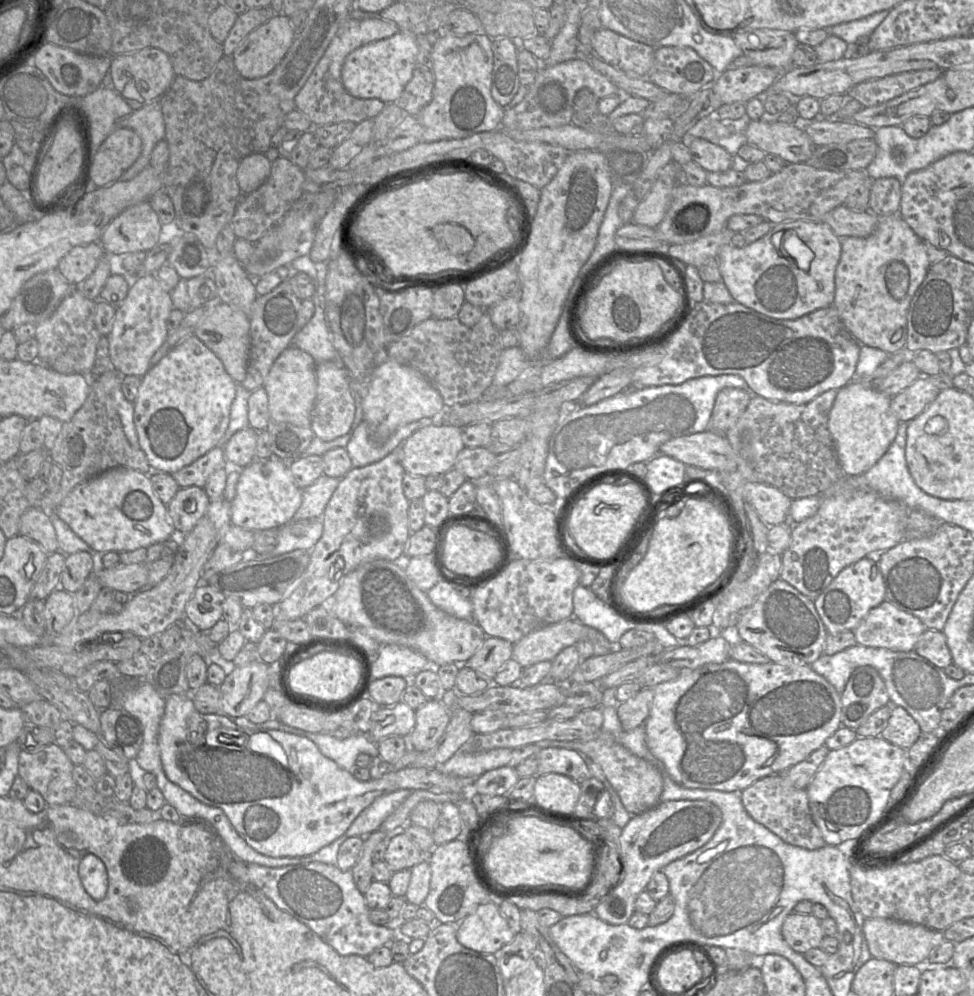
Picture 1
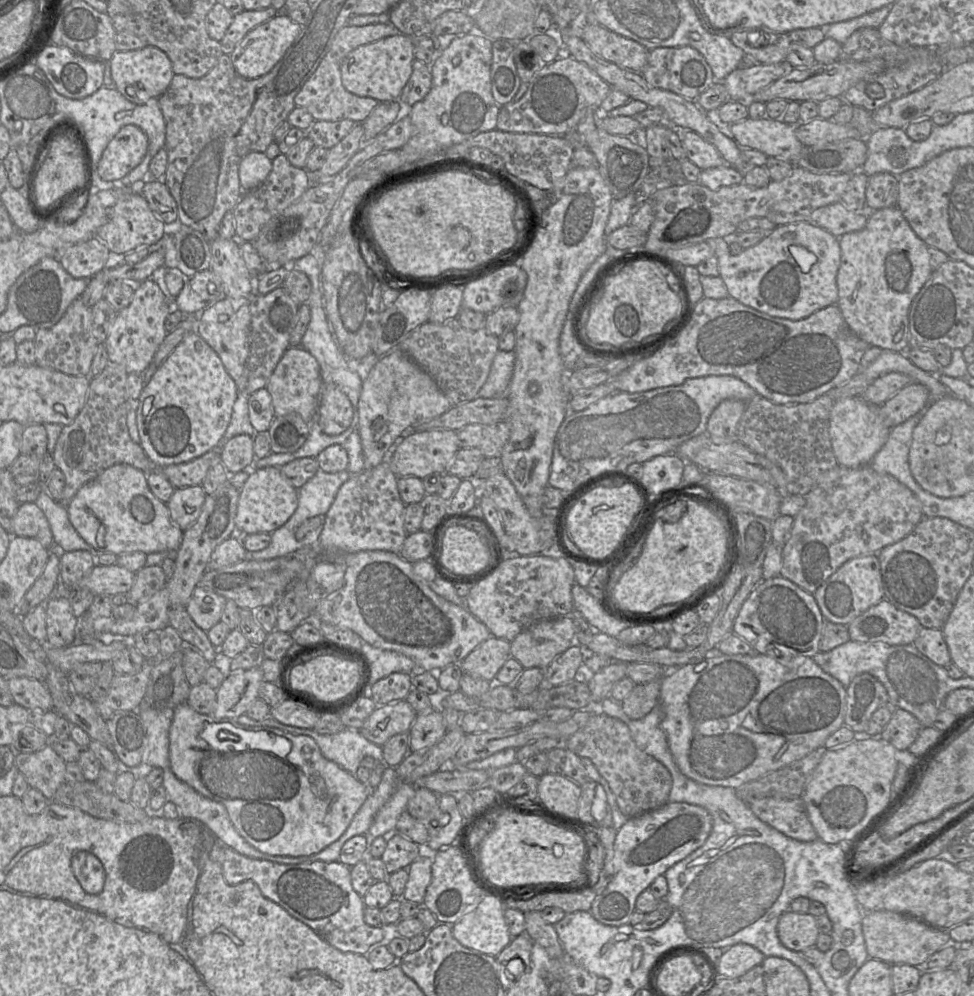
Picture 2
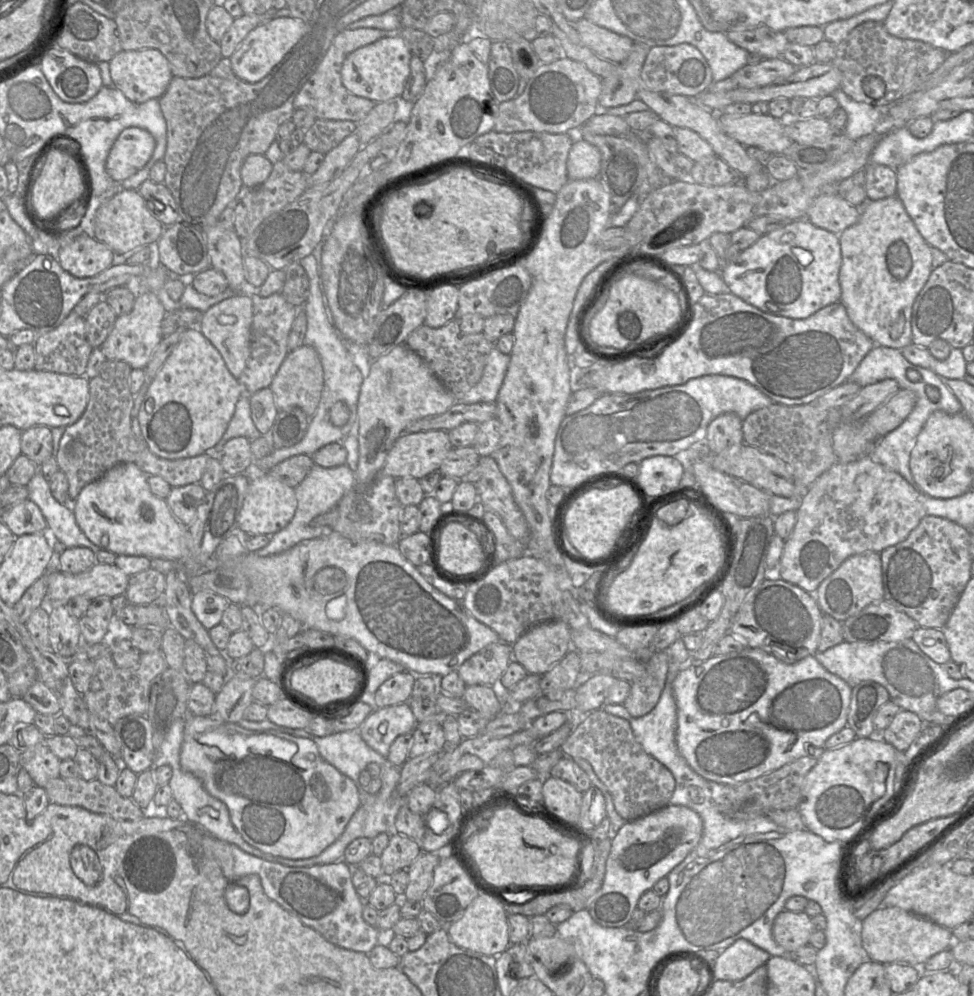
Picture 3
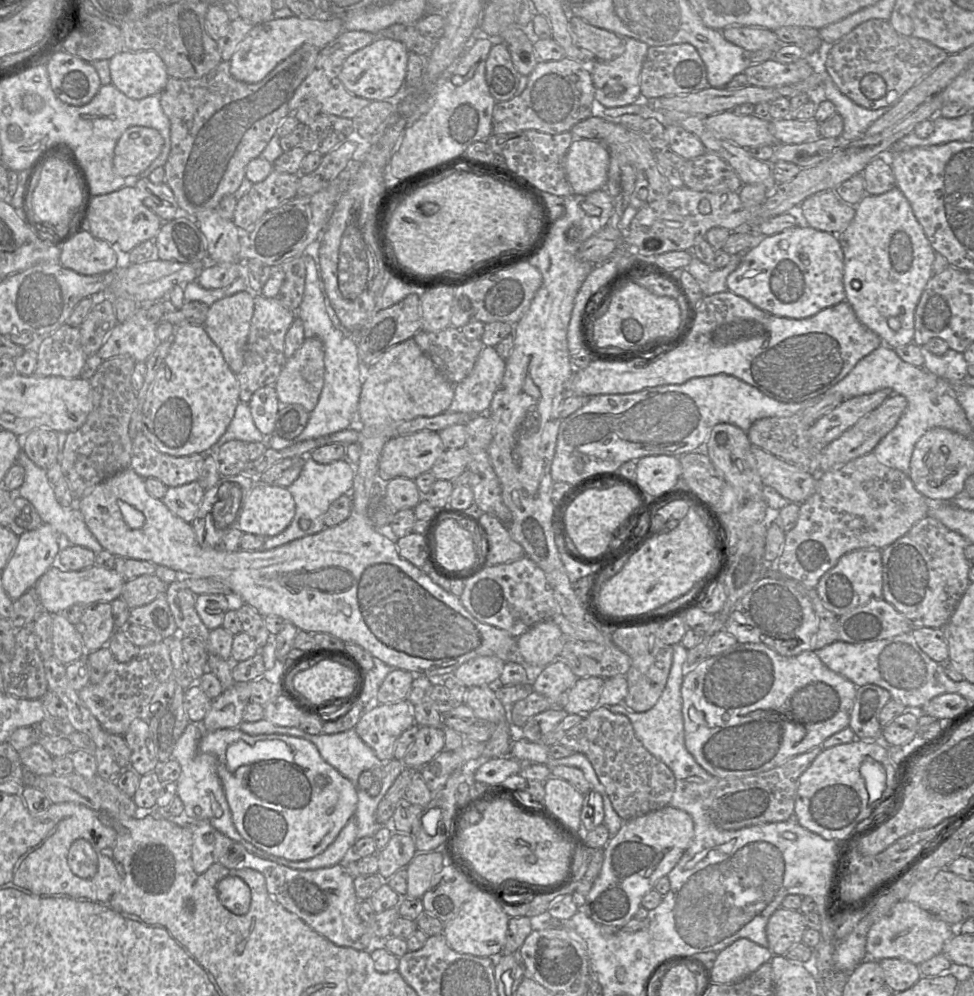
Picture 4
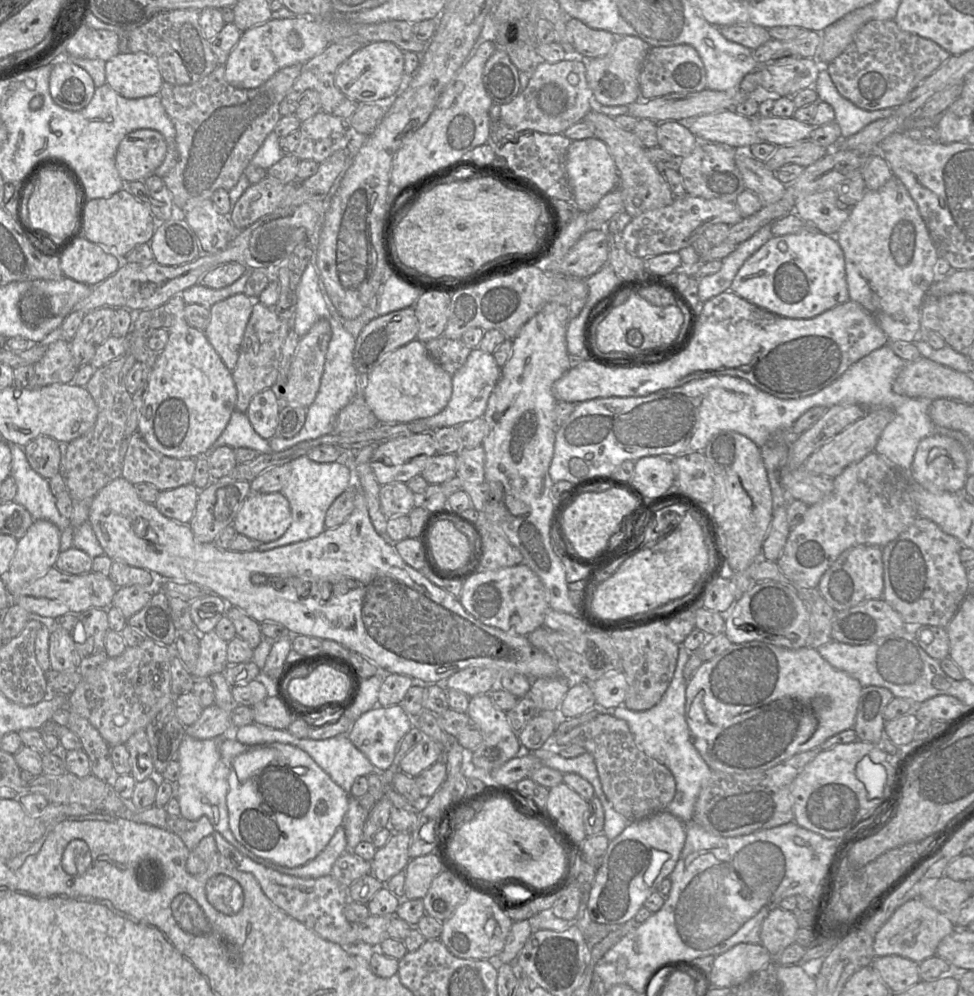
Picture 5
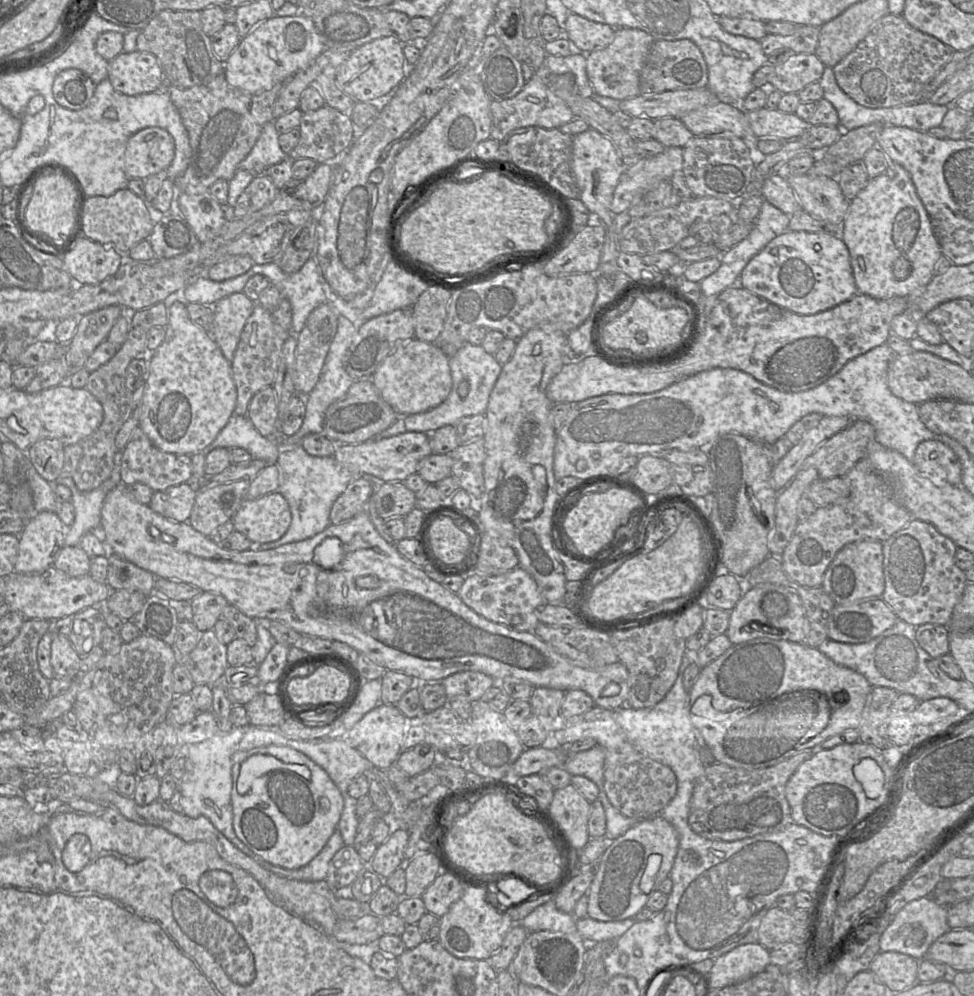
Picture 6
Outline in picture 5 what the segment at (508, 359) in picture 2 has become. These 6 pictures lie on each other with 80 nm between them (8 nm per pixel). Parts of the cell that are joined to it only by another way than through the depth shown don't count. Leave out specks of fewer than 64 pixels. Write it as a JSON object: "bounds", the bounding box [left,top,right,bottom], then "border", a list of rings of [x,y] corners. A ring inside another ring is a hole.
{"bounds":[411,347,501,433],"border":[[[479,347],[472,349],[464,365],[452,376],[452,395],[446,407],[438,414],[411,424],[414,433],[432,432],[442,427],[457,427],[462,423],[483,417],[488,399],[501,376],[501,367],[493,354]]]}

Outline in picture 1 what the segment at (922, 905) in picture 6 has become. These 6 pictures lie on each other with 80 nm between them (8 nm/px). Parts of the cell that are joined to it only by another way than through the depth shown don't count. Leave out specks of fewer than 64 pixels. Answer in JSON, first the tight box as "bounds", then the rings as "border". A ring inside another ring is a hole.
{"bounds":[863,918,946,967],"border":[[[866,918],[863,931],[872,957],[888,960],[896,965],[913,964],[923,967],[931,950],[946,940],[942,931],[886,918]]]}

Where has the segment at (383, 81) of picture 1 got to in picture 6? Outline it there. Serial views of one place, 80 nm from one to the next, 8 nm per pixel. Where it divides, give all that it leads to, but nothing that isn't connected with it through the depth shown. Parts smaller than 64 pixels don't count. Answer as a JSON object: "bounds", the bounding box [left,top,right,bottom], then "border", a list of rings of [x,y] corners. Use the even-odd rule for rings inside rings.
{"bounds":[336,37,408,102],"border":[[[382,37],[355,49],[336,72],[336,85],[354,102],[367,102],[389,93],[405,79],[408,68],[404,45],[395,37]]]}

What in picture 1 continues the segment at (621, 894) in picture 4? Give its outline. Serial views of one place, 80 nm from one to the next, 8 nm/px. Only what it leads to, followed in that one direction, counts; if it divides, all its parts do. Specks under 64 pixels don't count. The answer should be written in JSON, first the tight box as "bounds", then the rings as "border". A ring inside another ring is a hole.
{"bounds":[593,800,722,924],"border":[[[706,800],[664,801],[643,813],[632,815],[620,835],[621,880],[606,895],[600,898],[593,913],[610,924],[628,923],[635,912],[635,901],[638,895],[646,890],[652,875],[657,871],[661,871],[670,862],[682,858],[705,845],[721,825],[722,818],[720,808]]]}

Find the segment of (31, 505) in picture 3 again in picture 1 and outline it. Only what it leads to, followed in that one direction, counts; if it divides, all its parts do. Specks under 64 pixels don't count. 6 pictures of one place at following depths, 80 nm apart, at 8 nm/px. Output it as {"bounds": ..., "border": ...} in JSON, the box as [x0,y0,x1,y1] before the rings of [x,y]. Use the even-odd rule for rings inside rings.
{"bounds":[19,507,59,555],"border":[[[31,507],[21,516],[19,534],[37,542],[48,555],[59,550],[50,516],[40,508]]]}

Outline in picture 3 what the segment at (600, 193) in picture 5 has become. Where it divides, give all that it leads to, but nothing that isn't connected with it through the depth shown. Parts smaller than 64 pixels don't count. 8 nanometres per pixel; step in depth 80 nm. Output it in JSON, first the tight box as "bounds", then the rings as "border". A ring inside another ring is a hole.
{"bounds":[567,139,601,180],"border":[[[575,139],[567,158],[568,180],[598,178],[601,168],[599,149],[583,139]]]}

